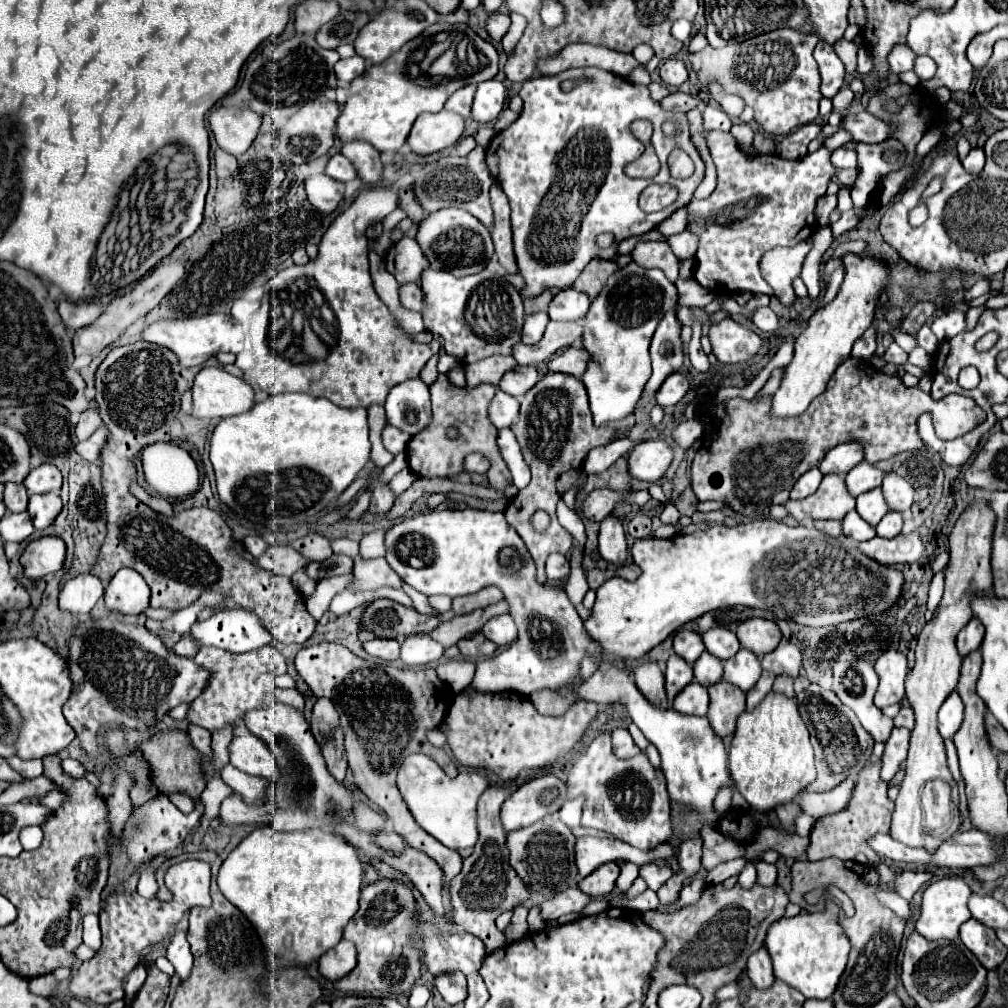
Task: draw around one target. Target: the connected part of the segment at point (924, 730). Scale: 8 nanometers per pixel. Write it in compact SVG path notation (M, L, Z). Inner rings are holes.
M975 499L957 519L949 535L951 561L947 565L947 575L945 575L945 593L933 613L933 619L919 633L919 641L915 647L917 661L905 681L907 699L915 711L915 727L911 731L909 757L905 765L907 773L899 787L899 797L895 801L891 837L909 847L925 847L929 851L935 851L945 839L949 839L959 829L959 807L957 807L959 791L947 767L945 745L937 731L937 711L943 699L947 699L947 695L957 687L959 681L959 669L963 659L957 653L955 637L973 617L971 599L979 591L989 591L993 587L993 579L991 579L993 527L995 527L995 515L987 499Z

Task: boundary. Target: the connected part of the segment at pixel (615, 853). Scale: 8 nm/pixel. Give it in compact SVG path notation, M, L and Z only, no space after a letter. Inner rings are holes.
M579 837L575 843L575 863L579 867L579 875L587 877L593 873L599 865L617 861L619 857L635 863L645 865L659 859L669 859L677 853L677 849L671 843L661 843L657 849L641 851L621 839L615 837Z

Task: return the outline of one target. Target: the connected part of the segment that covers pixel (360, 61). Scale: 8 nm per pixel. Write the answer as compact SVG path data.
M353 55L349 59L341 59L335 63L335 75L341 83L349 83L355 77L359 77L365 71L365 59L359 55Z

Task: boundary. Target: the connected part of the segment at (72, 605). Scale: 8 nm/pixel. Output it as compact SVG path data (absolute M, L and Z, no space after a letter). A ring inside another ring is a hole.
M77 575L63 585L59 593L59 609L69 613L89 613L101 597L103 585L95 575Z

